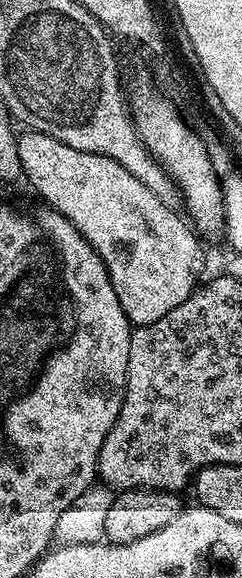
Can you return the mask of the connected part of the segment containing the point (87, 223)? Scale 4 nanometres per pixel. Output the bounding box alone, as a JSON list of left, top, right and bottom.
[16,131,204,327]

